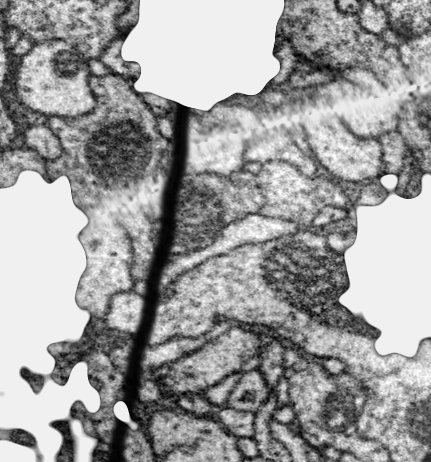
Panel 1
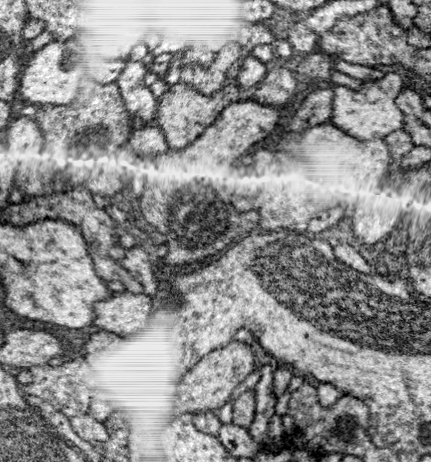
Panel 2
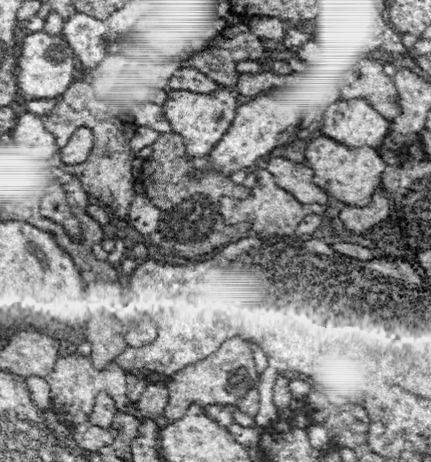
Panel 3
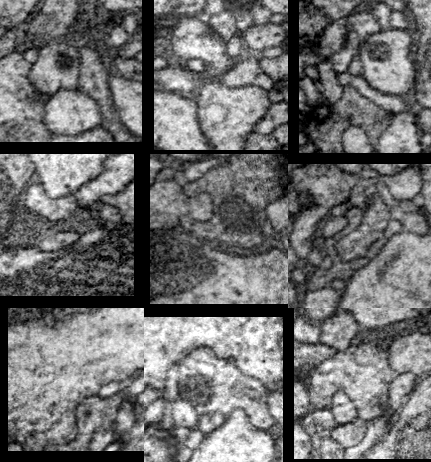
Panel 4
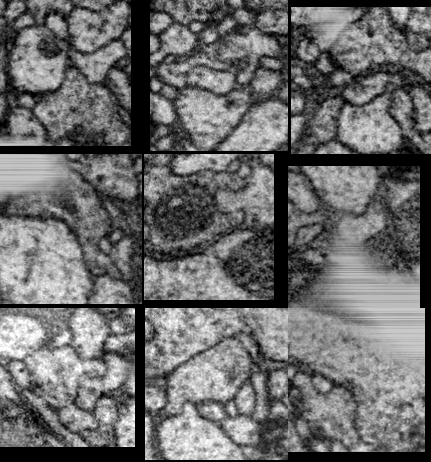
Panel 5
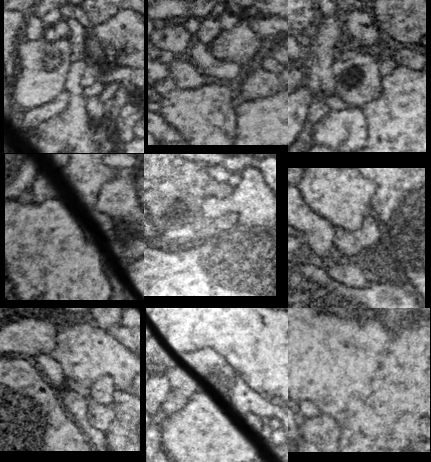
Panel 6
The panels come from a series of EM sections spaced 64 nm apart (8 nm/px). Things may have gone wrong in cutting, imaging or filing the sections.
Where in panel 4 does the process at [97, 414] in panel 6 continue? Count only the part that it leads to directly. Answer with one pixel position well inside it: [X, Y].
[349, 435]

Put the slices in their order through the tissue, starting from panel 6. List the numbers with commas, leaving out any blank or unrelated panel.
6, 4, 3, 5, 2, 1

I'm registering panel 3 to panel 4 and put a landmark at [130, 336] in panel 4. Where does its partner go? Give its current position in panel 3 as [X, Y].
[314, 344]

